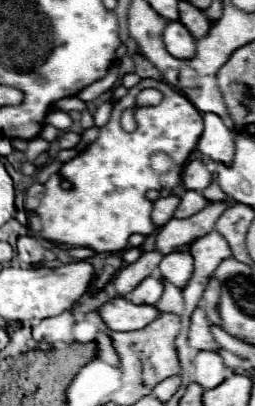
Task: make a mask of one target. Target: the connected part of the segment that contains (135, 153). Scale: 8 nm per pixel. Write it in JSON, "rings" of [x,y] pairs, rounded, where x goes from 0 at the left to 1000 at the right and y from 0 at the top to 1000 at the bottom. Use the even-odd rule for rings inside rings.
{"rings":[[[553,197],[537,212],[506,217],[498,236],[482,236],[435,271],[435,296],[388,320],[388,340],[310,374],[286,394],[255,399],[224,429],[208,429],[176,453],[176,483],[161,493],[161,507],[145,517],[145,532],[161,537],[161,586],[216,591],[247,601],[286,606],[349,606],[380,621],[467,621],[498,611],[498,591],[514,576],[561,576],[584,581],[616,571],[616,557],[592,544],[596,500],[569,488],[576,468],[631,468],[631,463],[686,463],[710,448],[710,414],[733,399],[741,379],[765,369],[765,355],[796,325],[796,291],[780,271],[694,222],[678,222],[663,207],[624,197]],[[608,217],[639,232],[631,256],[600,266],[537,266],[529,296],[537,320],[514,330],[490,330],[490,320],[467,310],[475,276],[506,261],[522,261],[529,236],[569,222]],[[239,443],[263,443],[278,463],[239,463]]]}

